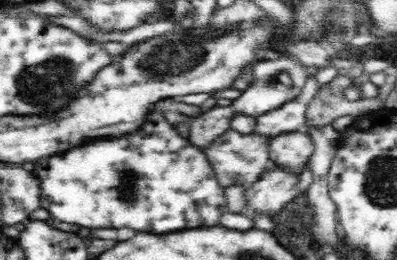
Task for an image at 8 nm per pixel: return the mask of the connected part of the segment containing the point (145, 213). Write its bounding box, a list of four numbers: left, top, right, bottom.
[31,112,227,232]

